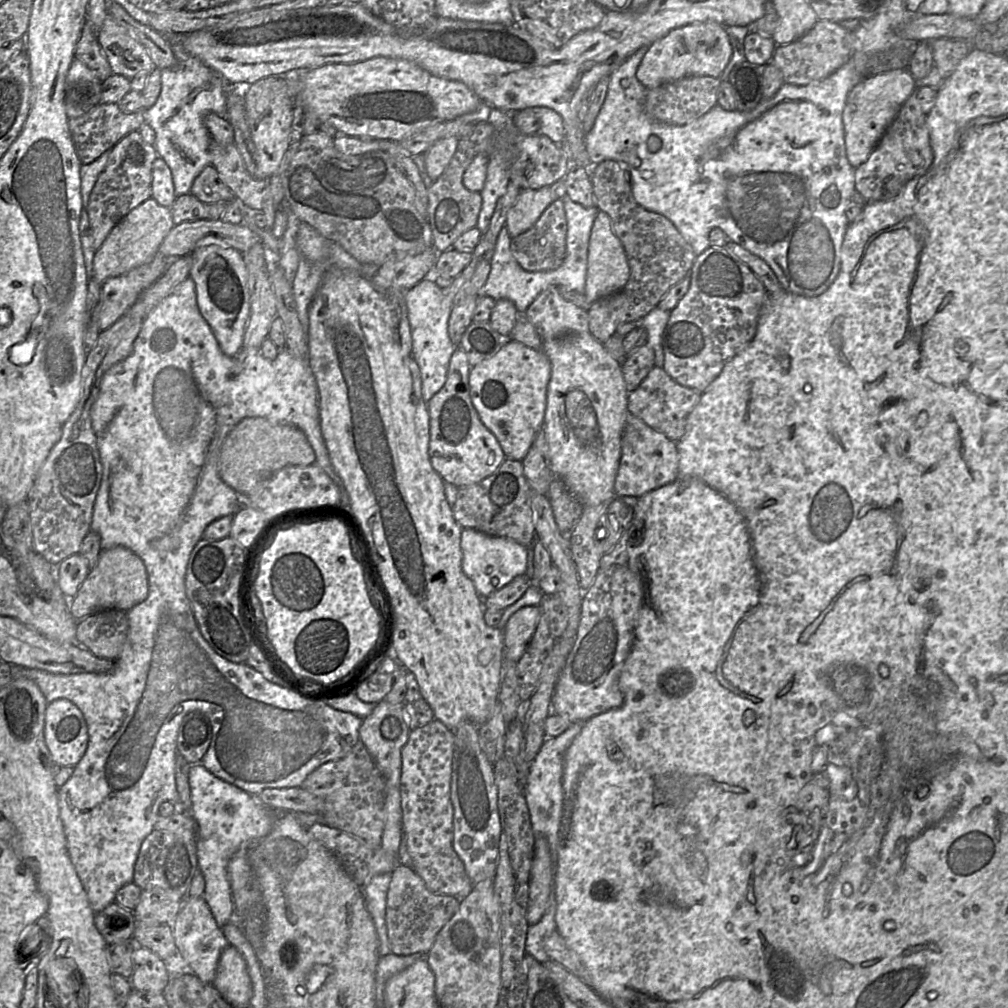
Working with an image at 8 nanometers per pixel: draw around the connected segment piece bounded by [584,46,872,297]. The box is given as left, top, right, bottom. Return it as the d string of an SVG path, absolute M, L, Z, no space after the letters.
M643 46L628 57L609 77L605 101L597 115L594 126L585 134L584 143L593 165L606 160L620 163L630 174L632 193L636 202L645 209L665 216L677 228L684 239L691 245L696 256L710 246L709 234L714 228L722 229L729 241L733 241L749 252L763 259L776 275L782 288L800 296L813 297L824 293L837 278L841 268L841 246L849 226L846 209L855 192L855 168L846 156L845 132L842 114L849 92L866 78L866 64L869 54L854 53L847 63L823 80L798 86L784 83L770 99L763 99L750 111L728 111L718 104L701 117L684 125L670 125L654 120L646 123L642 119L645 111L647 89L636 77L636 71L648 47Z

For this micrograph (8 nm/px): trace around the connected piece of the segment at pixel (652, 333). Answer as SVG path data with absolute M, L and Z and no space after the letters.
M655 307L645 317L619 325L616 332L625 337L635 328L644 328L648 334L647 344L650 345L655 352L655 366L663 367L664 352L662 337L669 317L669 311Z

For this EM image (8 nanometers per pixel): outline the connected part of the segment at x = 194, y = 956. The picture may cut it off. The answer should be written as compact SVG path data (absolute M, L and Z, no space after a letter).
M187 895L171 925L177 951L179 956L186 962L189 973L196 975L205 983L213 983L220 955L230 944L222 928L216 923L205 898L203 896L189 897Z

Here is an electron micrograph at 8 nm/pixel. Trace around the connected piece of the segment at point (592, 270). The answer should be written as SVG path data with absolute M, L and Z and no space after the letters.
M598 211L589 240L584 294L588 301L593 304L599 299L620 291L628 282L629 277L630 267L623 244L613 231L609 215L603 211Z

